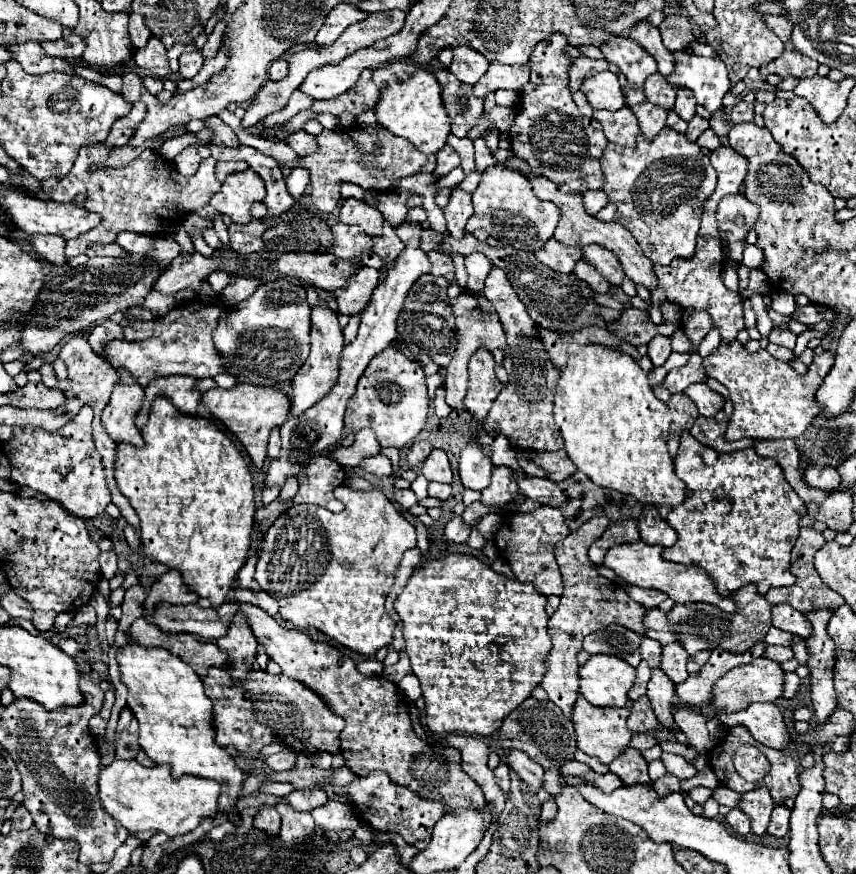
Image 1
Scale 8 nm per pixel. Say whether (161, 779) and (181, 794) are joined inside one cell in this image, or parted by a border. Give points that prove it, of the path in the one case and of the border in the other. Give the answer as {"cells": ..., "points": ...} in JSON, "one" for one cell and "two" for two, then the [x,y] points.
{"cells":"one","points":[[169,790]]}

